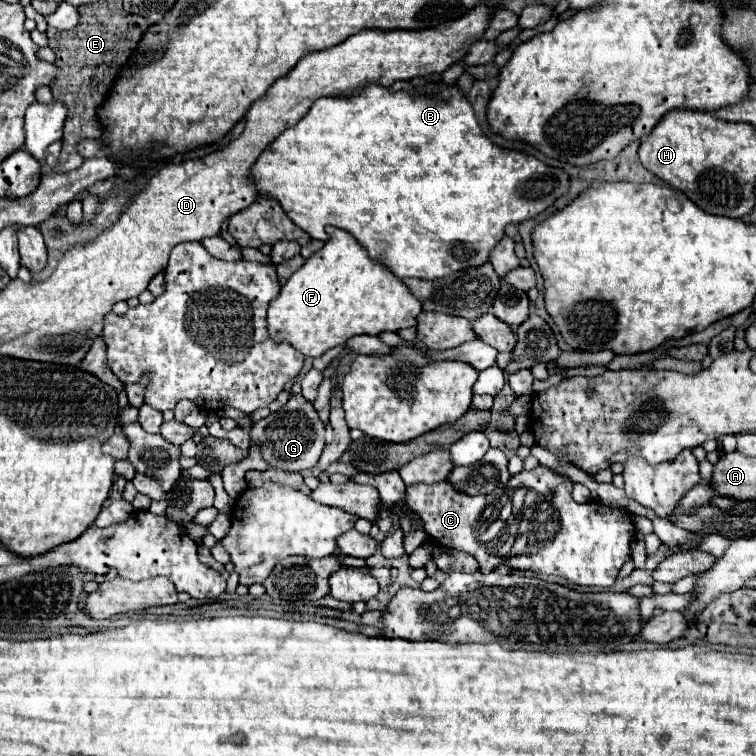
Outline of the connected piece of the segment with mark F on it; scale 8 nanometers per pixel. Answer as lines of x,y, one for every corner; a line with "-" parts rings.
334,229
324,247
306,259
270,303
268,331
274,341
288,341
304,355
320,357
354,335
416,327
420,313
422,303
384,263
374,261
352,233

